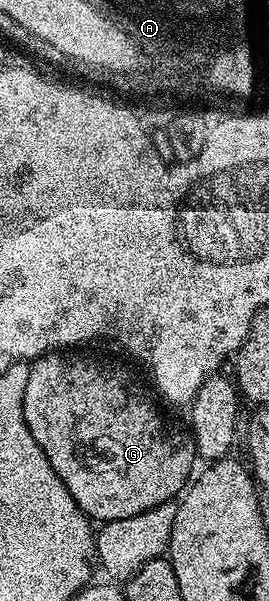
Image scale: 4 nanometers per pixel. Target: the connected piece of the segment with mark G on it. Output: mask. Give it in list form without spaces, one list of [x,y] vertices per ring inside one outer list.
[[[51,351],[47,355],[40,355],[38,359],[32,360],[28,364],[29,376],[27,377],[27,389],[23,393],[23,417],[27,421],[27,429],[31,437],[47,453],[47,461],[51,461],[51,469],[67,485],[71,497],[79,505],[79,509],[84,515],[89,516],[90,520],[100,521],[102,524],[115,521],[119,518],[135,517],[136,514],[143,513],[145,510],[154,509],[156,506],[163,505],[176,500],[178,496],[186,490],[190,482],[191,474],[189,470],[193,467],[195,460],[195,448],[192,438],[181,435],[172,435],[165,428],[165,419],[157,412],[157,407],[145,396],[145,391],[133,380],[133,375],[125,367],[120,367],[117,363],[112,363],[109,359],[96,359],[93,355],[77,355],[81,353],[62,353]]]

